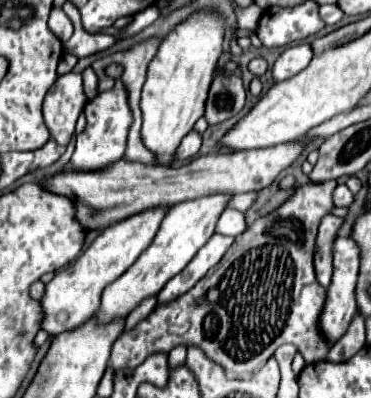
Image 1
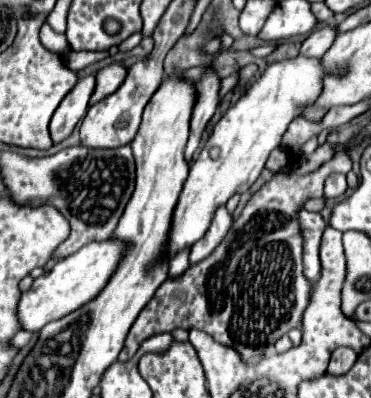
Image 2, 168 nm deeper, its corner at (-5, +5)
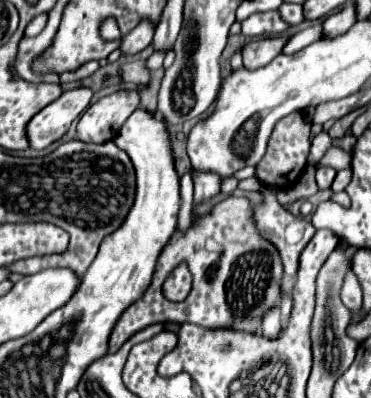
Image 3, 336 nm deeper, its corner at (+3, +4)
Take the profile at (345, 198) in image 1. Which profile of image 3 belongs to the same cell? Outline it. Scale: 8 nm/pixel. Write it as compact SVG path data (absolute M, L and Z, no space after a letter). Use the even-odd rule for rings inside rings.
M318 165L316 167L316 181L318 181L318 187L320 189L328 189L330 183L334 181L334 177L336 177L336 169L324 167L324 165Z

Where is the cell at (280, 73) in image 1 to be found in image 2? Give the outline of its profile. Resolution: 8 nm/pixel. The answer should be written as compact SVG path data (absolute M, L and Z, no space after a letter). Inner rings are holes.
M320 26L302 42L300 54L306 58L320 58L332 46L334 38L336 38L334 26Z

